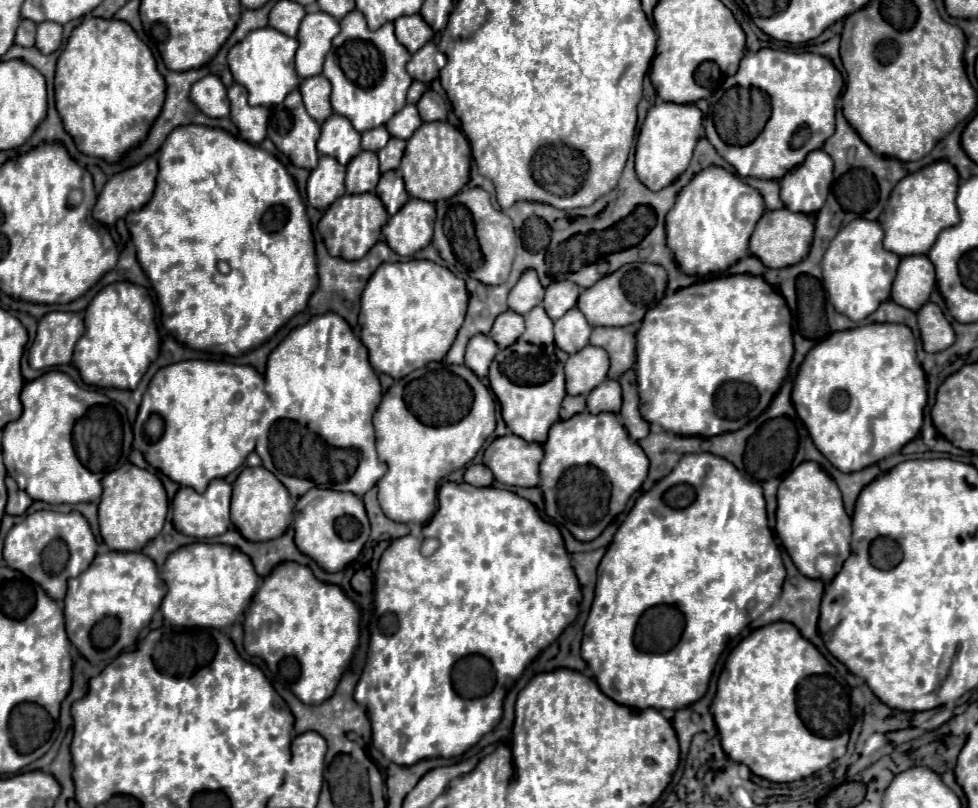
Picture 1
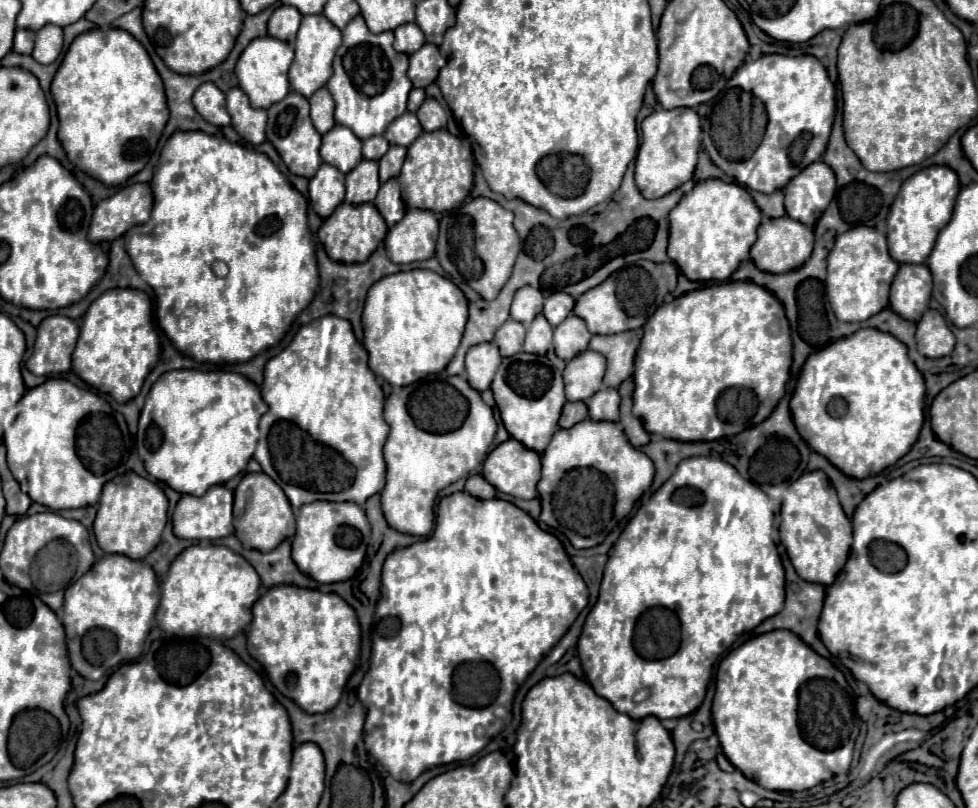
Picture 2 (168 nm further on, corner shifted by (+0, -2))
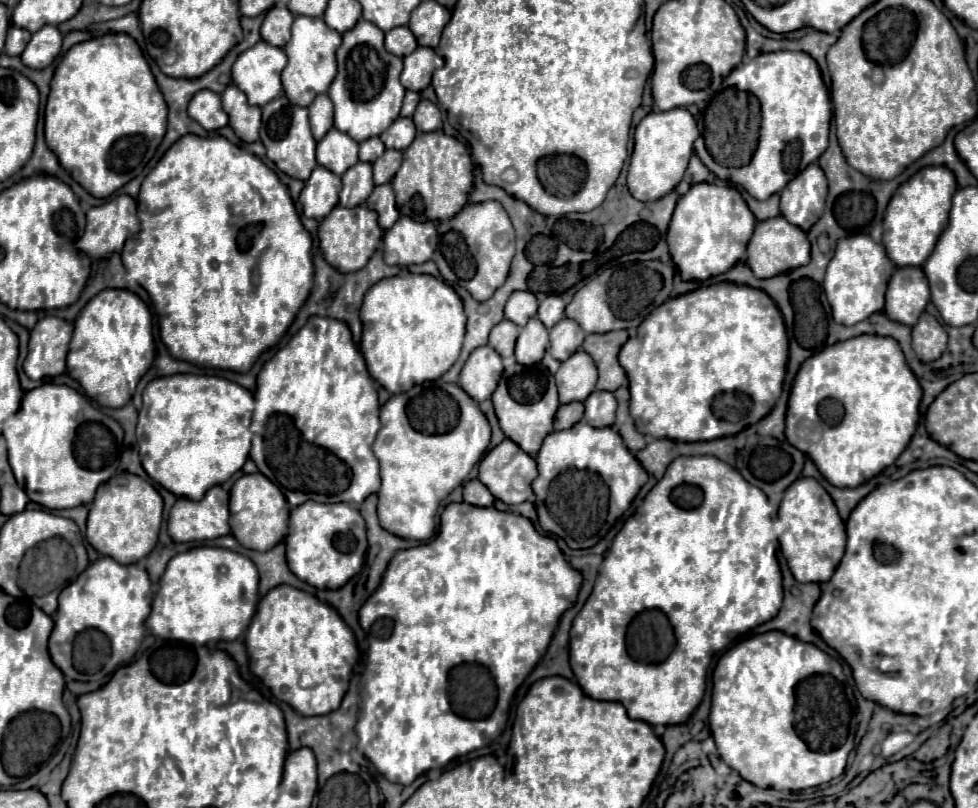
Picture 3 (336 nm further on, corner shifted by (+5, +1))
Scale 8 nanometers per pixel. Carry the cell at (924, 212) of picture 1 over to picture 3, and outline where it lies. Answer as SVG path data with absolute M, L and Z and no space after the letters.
M947 166L921 168L897 188L883 218L883 246L891 262L897 266L921 266L927 260L939 232L943 232L943 224L947 224L947 212L955 190L957 182Z

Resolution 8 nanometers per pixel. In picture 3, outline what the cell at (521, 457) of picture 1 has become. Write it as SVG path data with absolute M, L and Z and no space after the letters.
M505 438L499 446L489 450L479 464L479 480L491 490L491 494L505 504L521 504L525 500L533 500L531 482L537 476L537 464L527 452L523 452L513 440Z

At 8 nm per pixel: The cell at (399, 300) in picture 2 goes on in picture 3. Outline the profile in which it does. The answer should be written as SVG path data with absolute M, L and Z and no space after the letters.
M397 274L373 284L363 298L361 322L361 354L367 362L369 374L391 394L407 392L411 384L421 384L423 380L441 378L457 360L465 334L465 312L461 298L449 284L429 274Z

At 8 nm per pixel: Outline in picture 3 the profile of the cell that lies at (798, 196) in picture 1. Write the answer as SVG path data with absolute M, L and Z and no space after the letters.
M809 164L781 192L780 214L805 232L819 220L827 198L827 180L819 164Z

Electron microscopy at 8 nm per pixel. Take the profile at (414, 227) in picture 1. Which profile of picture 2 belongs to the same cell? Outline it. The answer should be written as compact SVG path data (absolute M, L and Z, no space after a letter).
M408 209L404 219L386 235L386 253L392 263L424 261L434 255L438 239L438 219L430 211Z

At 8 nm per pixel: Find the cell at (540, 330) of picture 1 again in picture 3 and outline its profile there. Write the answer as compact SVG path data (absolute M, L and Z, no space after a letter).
M531 318L519 334L517 346L515 346L515 358L519 360L519 364L537 364L541 362L545 348L549 342L549 334L547 328L543 328L543 324L539 324L539 318Z

